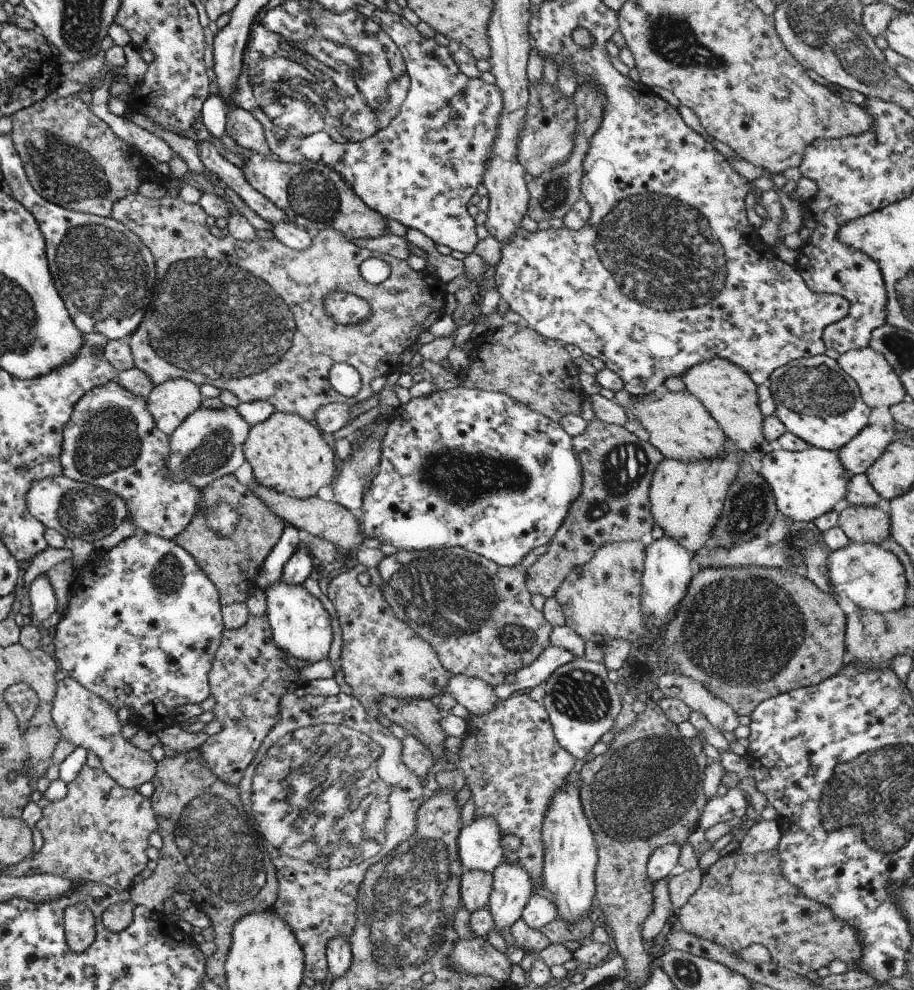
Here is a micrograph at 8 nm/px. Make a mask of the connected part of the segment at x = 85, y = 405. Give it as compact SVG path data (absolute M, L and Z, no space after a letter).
M116 380L89 390L73 408L64 428L60 464L68 478L93 484L116 494L128 506L128 518L137 532L174 540L192 522L201 489L188 480L174 480L168 472L170 436L156 428L142 396L124 390Z

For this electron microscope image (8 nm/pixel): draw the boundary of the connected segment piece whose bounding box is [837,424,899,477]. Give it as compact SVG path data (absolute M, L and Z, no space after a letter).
M869 424L856 435L856 438L852 438L844 448L838 450L840 464L844 464L850 477L865 473L898 436L893 424Z

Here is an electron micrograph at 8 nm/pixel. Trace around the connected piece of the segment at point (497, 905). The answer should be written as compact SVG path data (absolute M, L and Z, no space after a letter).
M503 861L493 872L493 894L488 901L494 930L502 932L521 918L528 900L537 891L528 872L520 864Z

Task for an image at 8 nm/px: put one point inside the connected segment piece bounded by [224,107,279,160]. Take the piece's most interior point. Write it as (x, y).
(240, 125)

